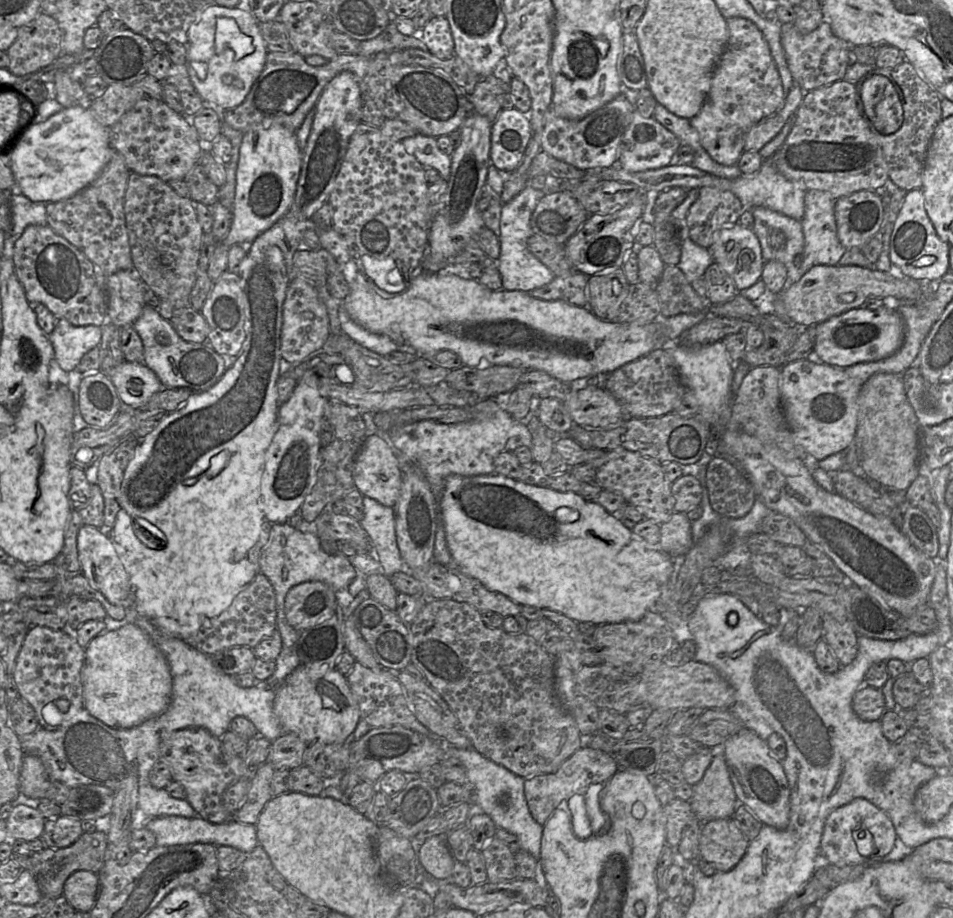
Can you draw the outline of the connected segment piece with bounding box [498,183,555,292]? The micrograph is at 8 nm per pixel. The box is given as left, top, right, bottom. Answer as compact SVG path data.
M547 183L543 190L527 185L511 201L503 204L500 220L500 256L498 270L501 275L502 289L507 291L530 292L547 285L554 278L553 272L539 261L528 249L527 241L534 234L531 227L531 216L538 202L550 193Z

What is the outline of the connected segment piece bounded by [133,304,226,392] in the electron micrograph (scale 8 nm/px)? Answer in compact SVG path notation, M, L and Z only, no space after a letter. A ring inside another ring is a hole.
M146 304L133 327L143 343L143 362L157 375L163 388L188 388L193 392L202 392L214 385L226 371L222 355L208 343L182 339L171 323L160 316L157 307Z

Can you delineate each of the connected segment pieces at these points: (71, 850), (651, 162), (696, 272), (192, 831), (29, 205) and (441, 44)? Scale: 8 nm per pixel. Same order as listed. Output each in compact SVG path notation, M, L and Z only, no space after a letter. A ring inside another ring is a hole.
M96 830L83 833L72 845L66 848L46 848L38 853L31 853L30 871L33 874L42 896L57 898L62 896L67 878L74 872L85 870L98 873L106 859L107 834Z
M635 109L620 143L617 164L631 172L661 168L671 163L680 145L679 139L653 116L644 117Z
M689 237L682 241L681 257L677 267L690 283L703 277L704 272L713 262L709 249L699 246Z
M172 815L152 818L146 828L155 834L156 846L202 843L215 846L230 846L244 853L250 853L259 845L255 825L243 824L237 821L214 824L199 816L186 818Z
M17 190L9 192L11 236L18 239L29 225L46 225L46 208L43 203L32 202Z
M433 16L419 30L419 35L425 43L428 52L441 60L447 60L454 55L454 41L445 16Z

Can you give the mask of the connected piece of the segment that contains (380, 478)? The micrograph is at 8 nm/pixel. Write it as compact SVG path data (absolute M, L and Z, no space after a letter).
M377 434L367 435L355 458L353 481L363 496L395 508L403 472L386 441Z

